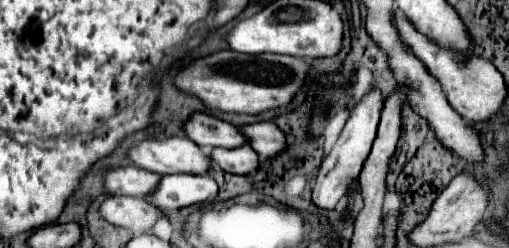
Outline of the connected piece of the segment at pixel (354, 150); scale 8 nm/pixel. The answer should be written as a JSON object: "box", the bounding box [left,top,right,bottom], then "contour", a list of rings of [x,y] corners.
{"box":[312,90,382,208],"contour":[[[372,90],[370,94],[366,94],[362,100],[358,100],[350,108],[350,118],[348,118],[338,142],[334,144],[330,154],[324,158],[324,162],[320,166],[320,172],[316,176],[314,190],[312,190],[312,200],[314,200],[316,206],[334,208],[338,204],[338,200],[346,194],[348,184],[352,184],[352,180],[358,180],[358,176],[362,172],[362,166],[364,166],[364,160],[368,158],[368,152],[370,152],[372,142],[376,138],[380,108],[382,108],[382,96],[380,96],[378,90]]]}

